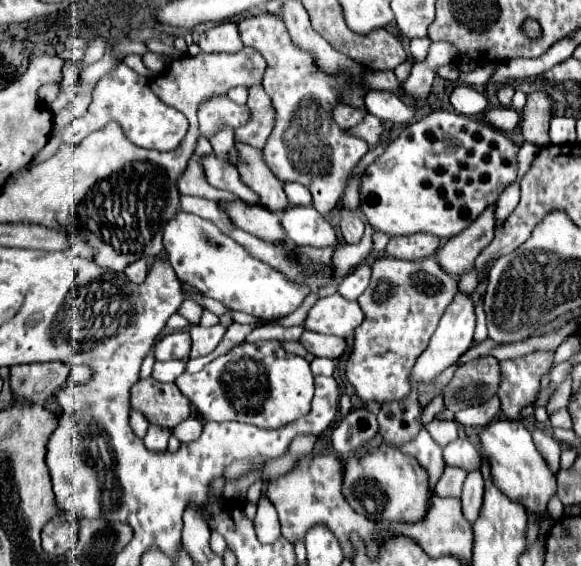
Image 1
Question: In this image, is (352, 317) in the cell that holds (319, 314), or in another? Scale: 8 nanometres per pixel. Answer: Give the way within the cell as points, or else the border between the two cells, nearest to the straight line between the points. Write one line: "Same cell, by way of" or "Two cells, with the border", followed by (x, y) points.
Same cell, by way of (332, 317)

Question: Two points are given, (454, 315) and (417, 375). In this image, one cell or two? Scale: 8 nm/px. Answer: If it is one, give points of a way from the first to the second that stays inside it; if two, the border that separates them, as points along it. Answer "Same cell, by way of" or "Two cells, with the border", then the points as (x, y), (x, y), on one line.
Same cell, by way of (442, 347)

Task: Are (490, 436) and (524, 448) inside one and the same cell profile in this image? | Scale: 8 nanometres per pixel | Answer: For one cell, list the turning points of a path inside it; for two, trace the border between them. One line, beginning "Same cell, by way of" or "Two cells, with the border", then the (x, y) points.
Same cell, by way of (515, 454)

